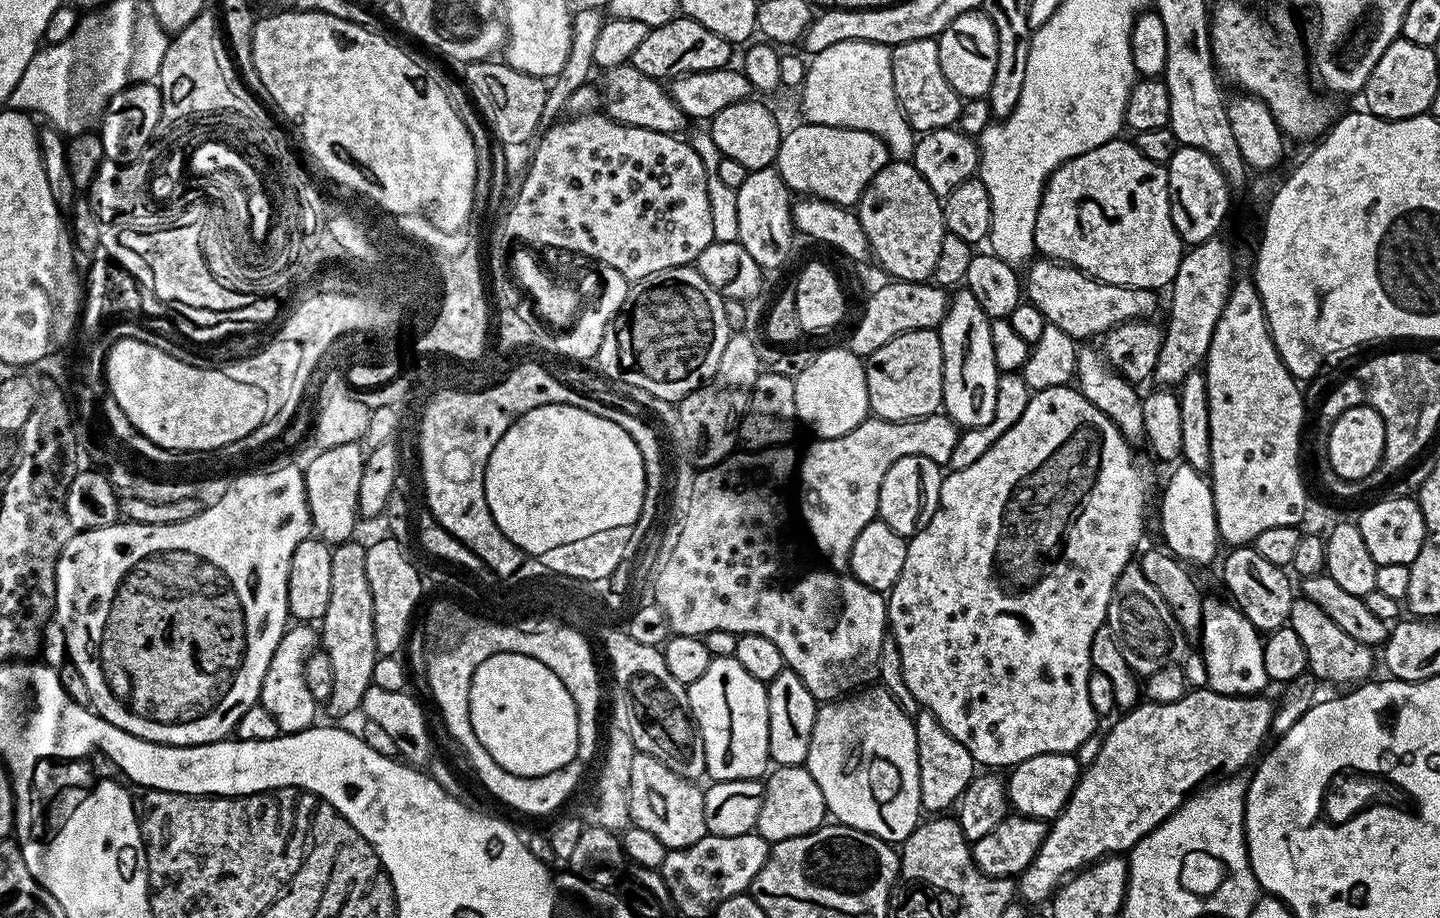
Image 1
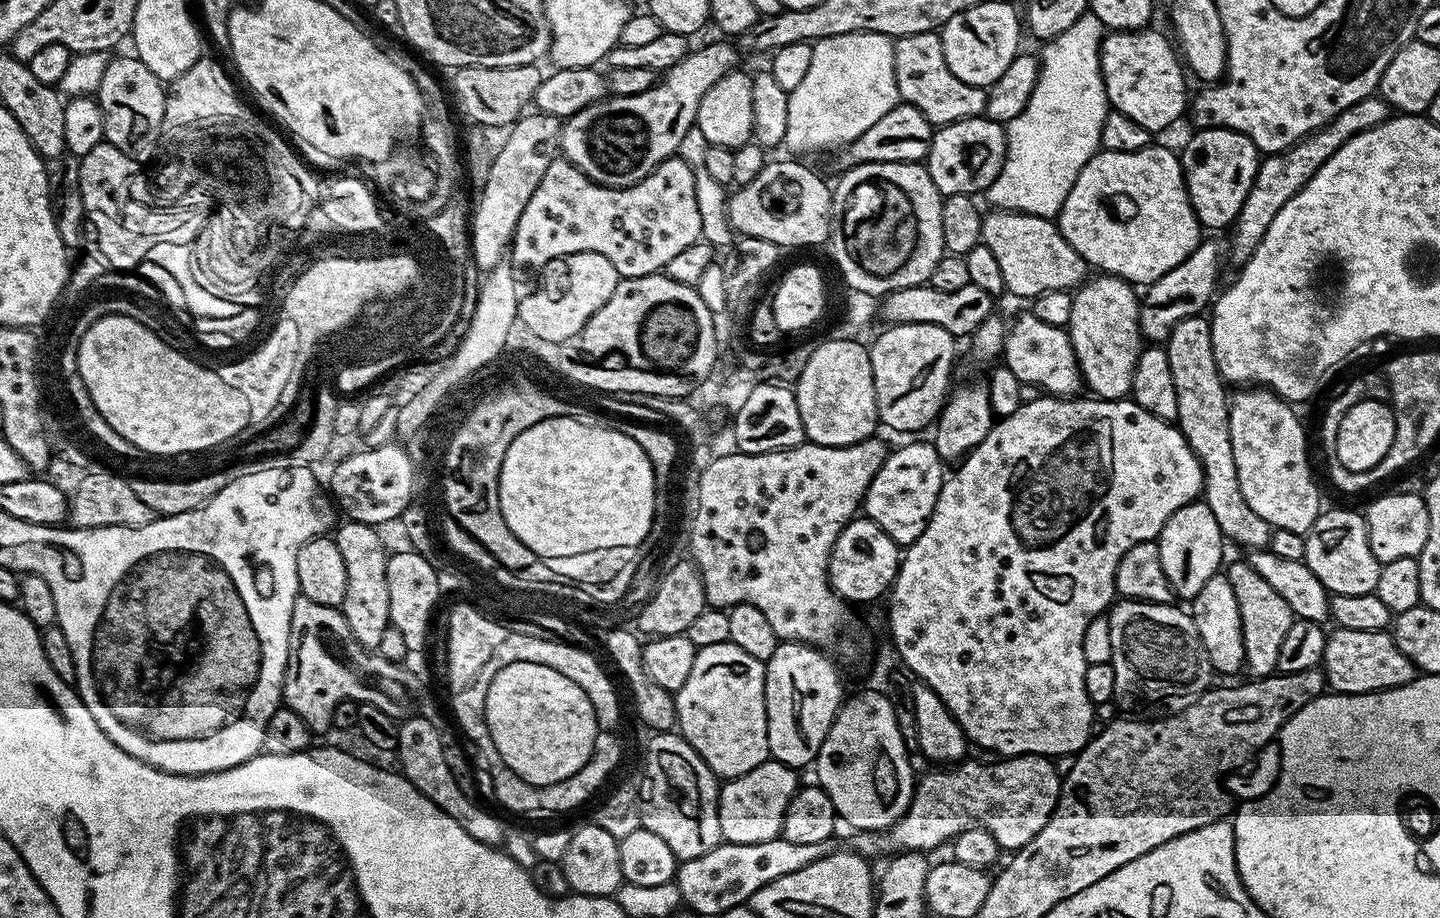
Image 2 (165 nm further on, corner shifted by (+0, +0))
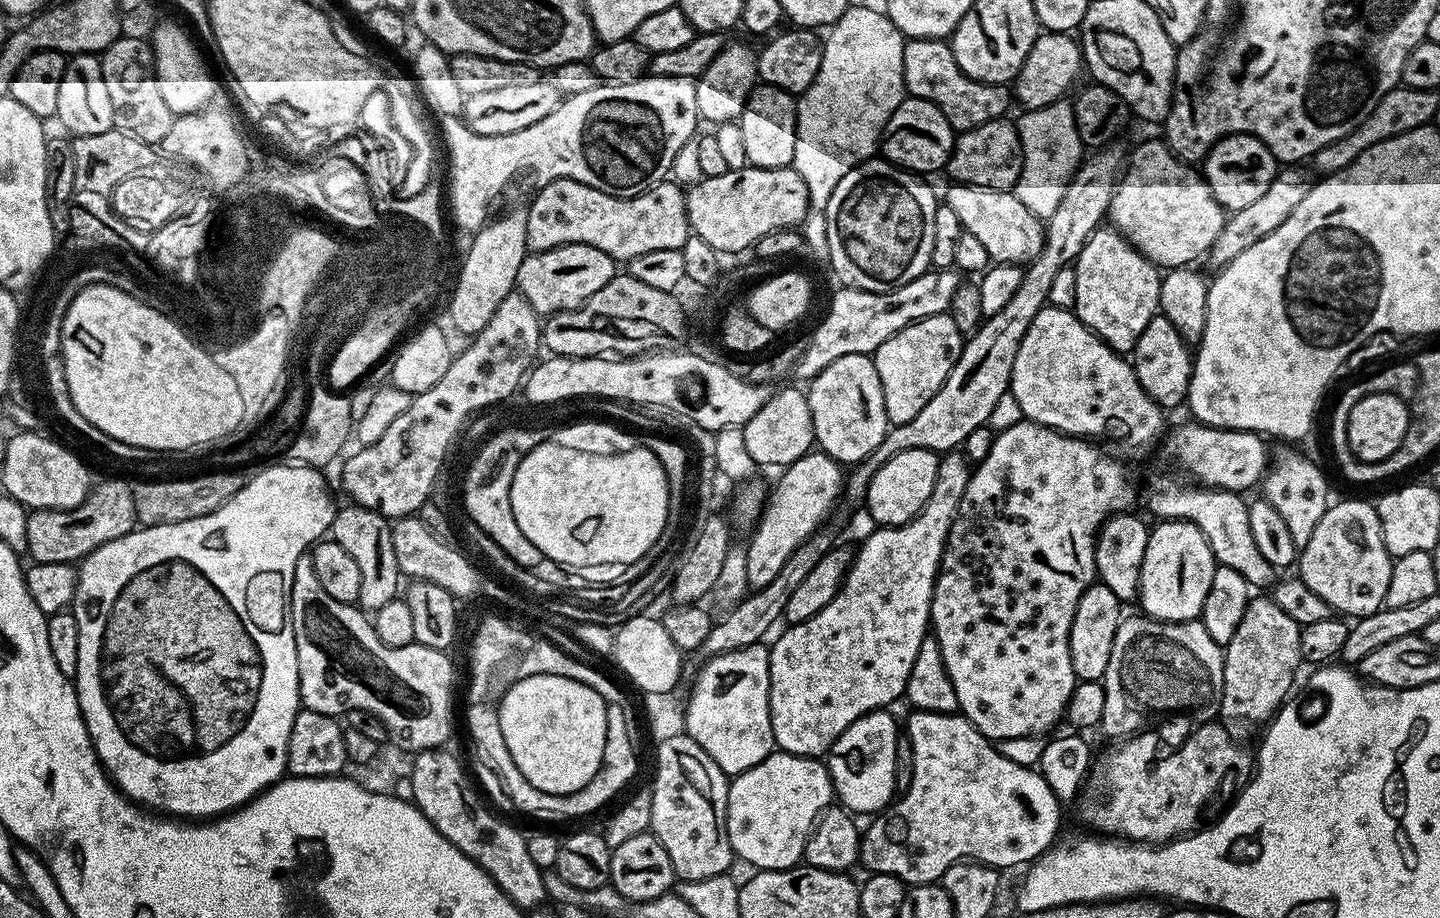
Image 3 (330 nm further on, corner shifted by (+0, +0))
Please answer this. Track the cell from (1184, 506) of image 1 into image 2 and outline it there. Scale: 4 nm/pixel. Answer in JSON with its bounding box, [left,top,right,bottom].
[1158,502,1226,602]

